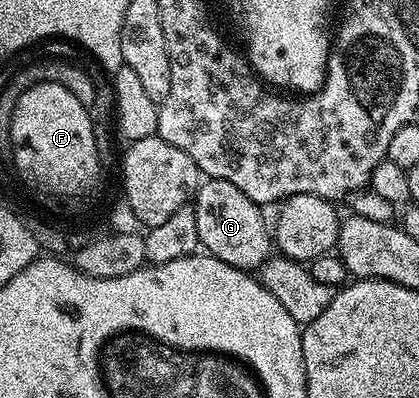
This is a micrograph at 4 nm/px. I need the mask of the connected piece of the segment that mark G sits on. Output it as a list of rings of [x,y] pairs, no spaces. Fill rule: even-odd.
[[[202,179],[197,185],[197,191],[191,201],[195,210],[195,223],[199,225],[199,242],[201,248],[208,255],[215,257],[219,262],[227,262],[227,266],[238,268],[240,272],[252,273],[265,265],[275,248],[275,241],[271,235],[270,225],[265,225],[265,216],[262,205],[251,202],[239,186],[231,186],[231,182],[222,180]]]

